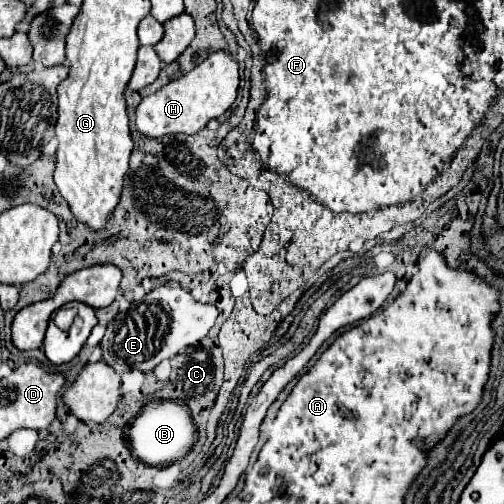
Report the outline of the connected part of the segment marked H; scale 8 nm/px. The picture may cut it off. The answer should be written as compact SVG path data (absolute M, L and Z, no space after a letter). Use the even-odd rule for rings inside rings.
M218 50L188 74L168 82L152 96L146 96L136 108L136 128L150 138L158 138L164 134L196 134L212 118L220 118L234 104L238 84L238 62L228 52Z

